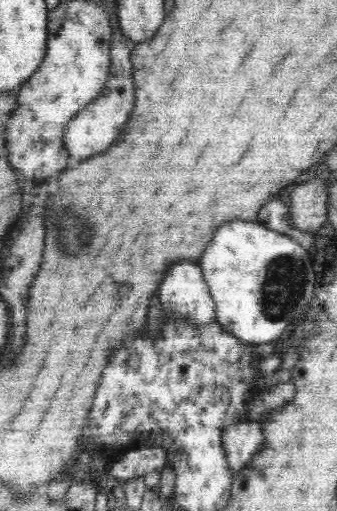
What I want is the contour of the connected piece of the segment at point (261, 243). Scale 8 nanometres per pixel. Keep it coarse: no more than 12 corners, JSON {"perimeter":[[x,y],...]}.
{"perimeter":[[221,225],[201,257],[216,321],[279,341],[313,299],[298,240]]}

